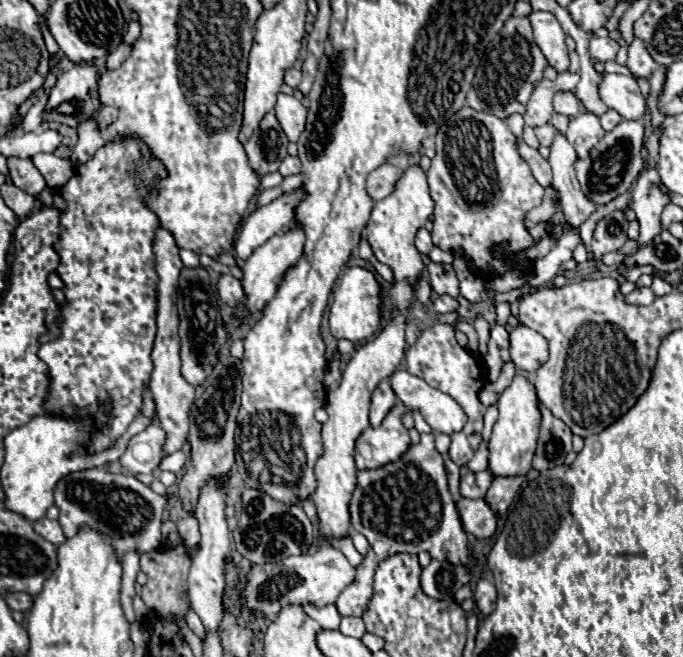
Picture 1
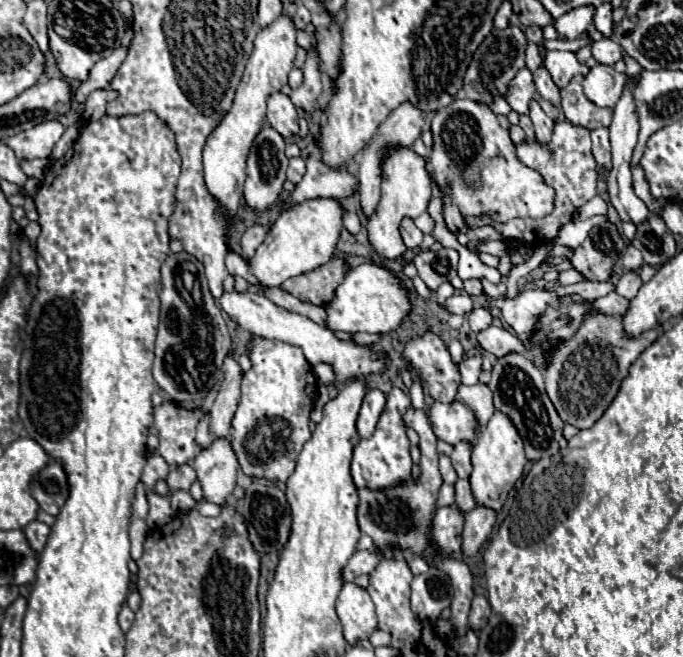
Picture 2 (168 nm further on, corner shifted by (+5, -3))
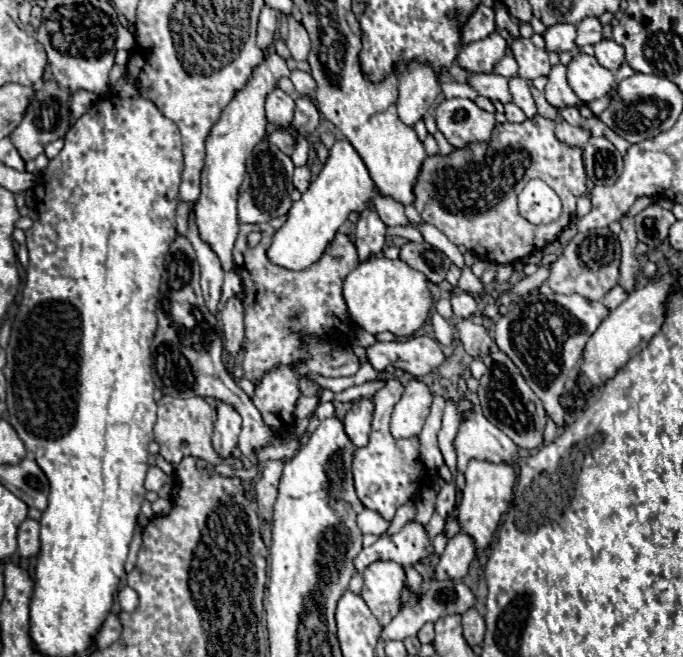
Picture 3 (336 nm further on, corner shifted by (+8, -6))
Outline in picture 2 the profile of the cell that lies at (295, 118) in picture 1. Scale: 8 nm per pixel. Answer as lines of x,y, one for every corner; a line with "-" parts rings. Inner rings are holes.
273,93
267,99
267,121
269,125
279,131
285,139
297,135
299,123
297,123
297,109
291,103
291,99
283,93

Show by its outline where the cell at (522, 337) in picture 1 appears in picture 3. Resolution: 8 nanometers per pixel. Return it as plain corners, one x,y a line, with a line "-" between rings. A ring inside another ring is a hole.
462,320
458,322
458,334
462,338
462,344
466,348
466,352
476,358
478,356
486,356
494,344
494,340
490,338
488,330
484,326
472,324
470,320

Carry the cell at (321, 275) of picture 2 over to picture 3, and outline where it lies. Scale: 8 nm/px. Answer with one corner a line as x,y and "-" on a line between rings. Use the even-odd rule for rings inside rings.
286,216
268,220
268,224
240,224
240,234
234,246
234,262
236,262
236,272
240,274
244,284
244,310
246,310
242,368
244,376
250,382
256,382
264,372
268,372
276,364
296,364
298,360
302,360
304,350
298,340
300,334
312,334
340,344
348,344
354,326
342,298
344,278
360,264
354,244
350,242
348,236
338,234
316,264
312,264
308,270
302,272
290,272
286,268
270,264
266,258
266,248
270,246
274,232
284,224
284,220
-
248,232
262,234
262,240
256,248
248,248
246,244

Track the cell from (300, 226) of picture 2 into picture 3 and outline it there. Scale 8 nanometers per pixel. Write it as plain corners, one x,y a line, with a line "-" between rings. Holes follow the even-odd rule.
342,138
330,148
330,156
318,178
310,184
310,188
302,194
302,198
294,202
292,208
288,210
284,226
274,234
274,240
266,252
268,260
276,266
294,272
310,268
316,260
320,260
328,244
334,240
338,228
346,222
348,214
364,210
370,202
374,204
386,226
408,226
404,206
392,198
384,198
378,194
362,158
352,148
352,144
346,138

